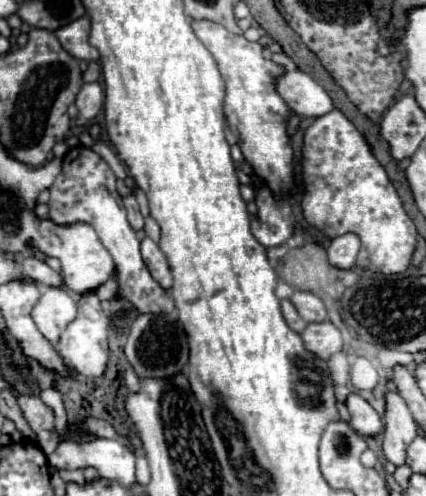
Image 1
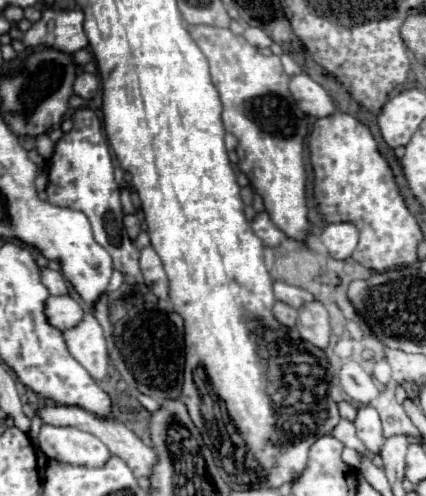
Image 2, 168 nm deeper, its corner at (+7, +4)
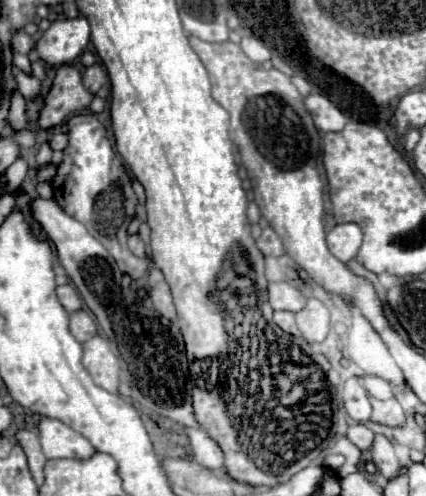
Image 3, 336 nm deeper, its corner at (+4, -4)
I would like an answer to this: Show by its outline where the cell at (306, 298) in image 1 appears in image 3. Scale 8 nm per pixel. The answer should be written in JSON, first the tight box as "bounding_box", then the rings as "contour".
{"bounding_box":[269,282,307,312],"contour":[[[271,282],[269,284],[269,304],[273,310],[289,310],[299,312],[307,298],[287,282]]]}

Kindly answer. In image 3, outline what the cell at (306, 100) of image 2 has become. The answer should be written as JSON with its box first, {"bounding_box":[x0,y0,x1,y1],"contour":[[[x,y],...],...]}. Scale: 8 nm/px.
{"bounding_box":[305,94,347,132],"contour":[[[311,94],[305,98],[305,104],[315,120],[315,126],[323,132],[339,132],[347,124],[345,114],[327,96]]]}

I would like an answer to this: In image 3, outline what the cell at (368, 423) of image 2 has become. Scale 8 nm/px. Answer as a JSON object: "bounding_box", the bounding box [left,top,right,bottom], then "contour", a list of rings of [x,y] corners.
{"bounding_box":[371,436,401,480],"contour":[[[375,436],[375,444],[373,444],[373,448],[371,448],[371,460],[373,460],[373,464],[377,466],[377,470],[387,478],[387,480],[391,480],[391,478],[395,478],[399,472],[401,472],[401,462],[399,462],[399,458],[395,456],[395,448],[393,448],[393,444],[385,438],[385,436]]]}

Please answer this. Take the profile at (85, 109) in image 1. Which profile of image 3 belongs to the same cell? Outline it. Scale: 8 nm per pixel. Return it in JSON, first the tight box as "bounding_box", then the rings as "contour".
{"bounding_box":[83,64,107,94],"contour":[[[101,64],[89,66],[89,68],[85,70],[85,74],[83,74],[83,84],[85,84],[85,88],[91,90],[93,94],[105,84],[105,80],[107,80],[107,74],[105,74],[105,70],[103,70]]]}

